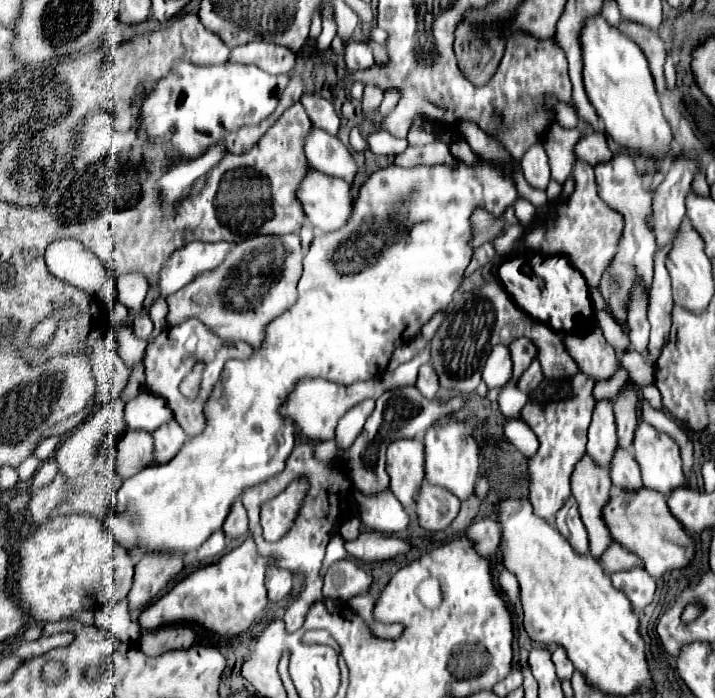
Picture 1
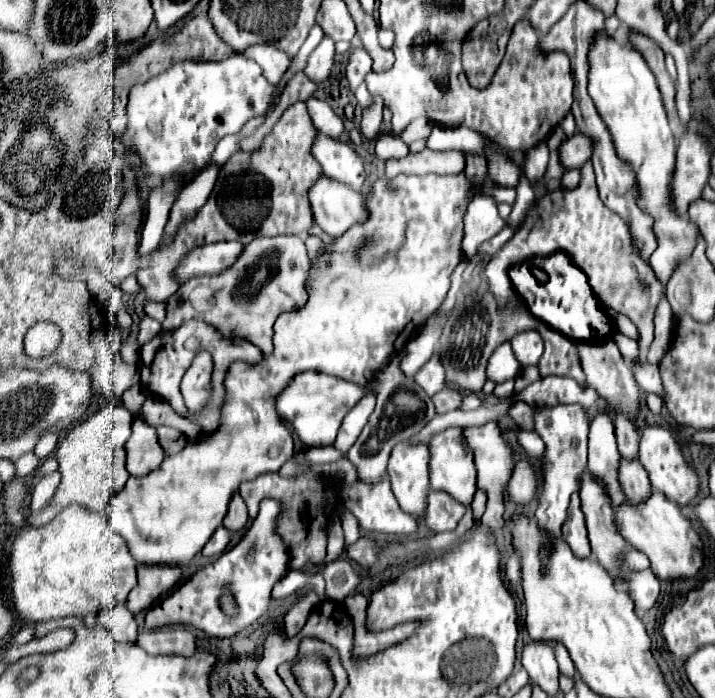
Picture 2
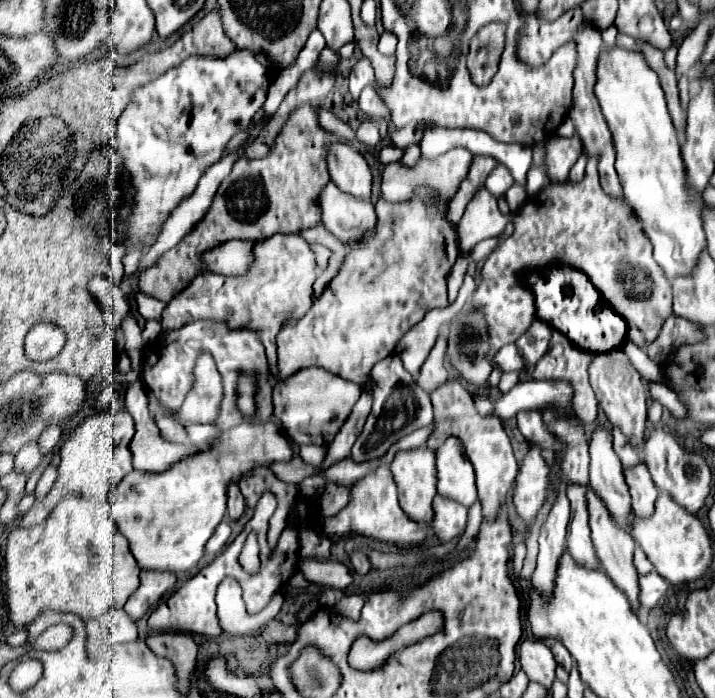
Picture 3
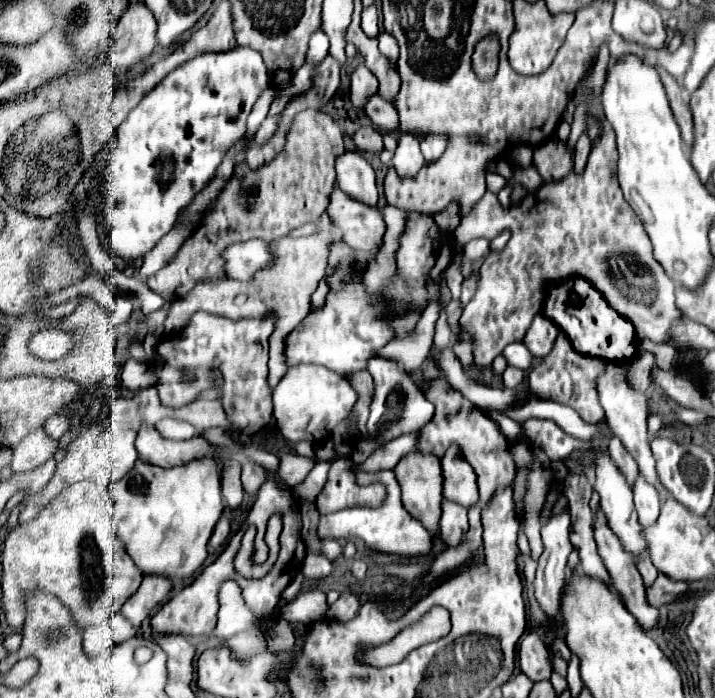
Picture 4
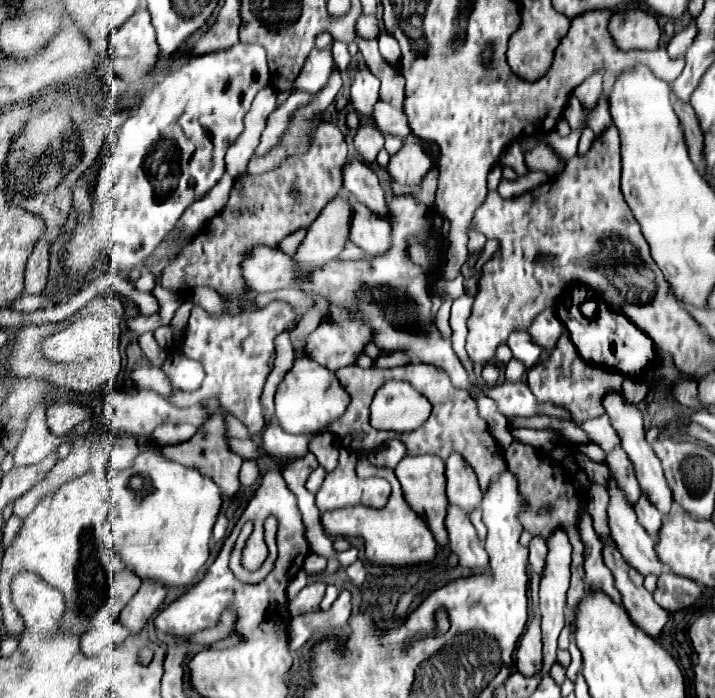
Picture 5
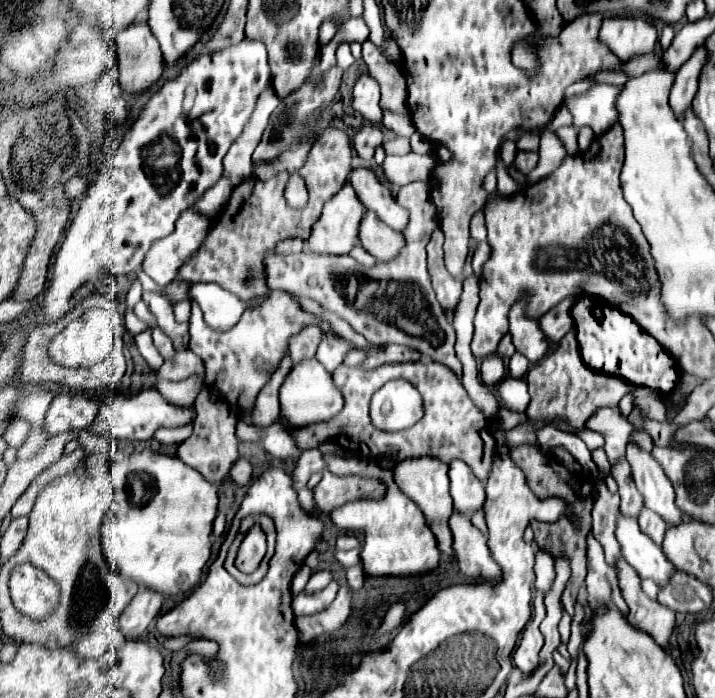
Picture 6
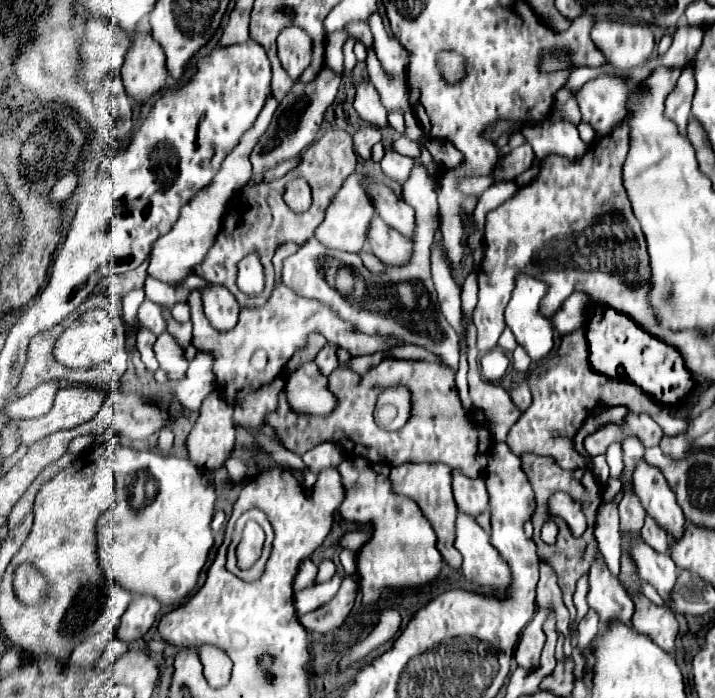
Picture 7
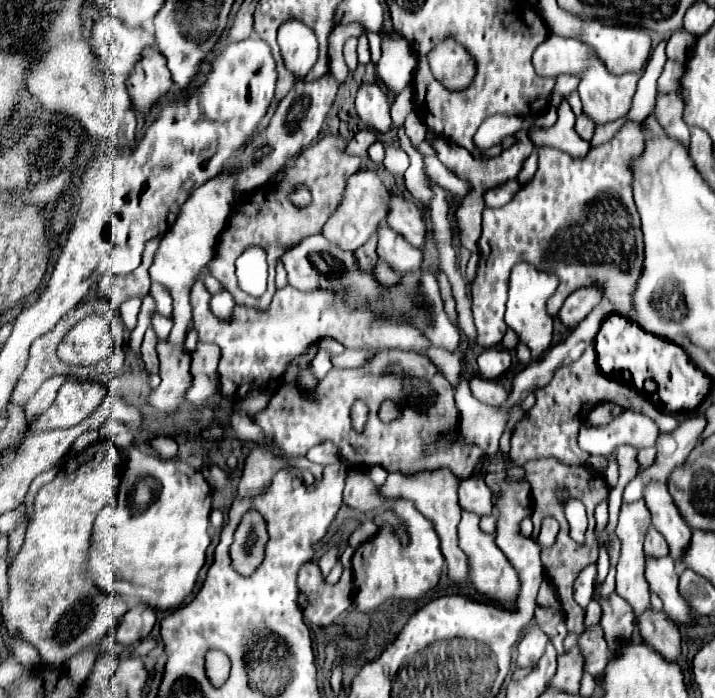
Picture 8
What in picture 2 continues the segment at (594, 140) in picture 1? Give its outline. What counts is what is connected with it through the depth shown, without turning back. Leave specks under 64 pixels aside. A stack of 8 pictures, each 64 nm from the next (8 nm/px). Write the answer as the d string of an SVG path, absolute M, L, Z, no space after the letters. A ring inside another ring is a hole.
M580 132L566 138L558 148L560 164L564 170L580 168L584 162L590 160L590 154L592 154L592 140Z

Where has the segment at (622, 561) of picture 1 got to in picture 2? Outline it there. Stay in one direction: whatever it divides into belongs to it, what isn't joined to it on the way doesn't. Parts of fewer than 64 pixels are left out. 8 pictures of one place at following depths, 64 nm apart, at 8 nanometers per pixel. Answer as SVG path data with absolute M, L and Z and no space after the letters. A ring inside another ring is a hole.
M628 548L628 552L626 552L626 568L628 570L648 570L650 562L640 550Z

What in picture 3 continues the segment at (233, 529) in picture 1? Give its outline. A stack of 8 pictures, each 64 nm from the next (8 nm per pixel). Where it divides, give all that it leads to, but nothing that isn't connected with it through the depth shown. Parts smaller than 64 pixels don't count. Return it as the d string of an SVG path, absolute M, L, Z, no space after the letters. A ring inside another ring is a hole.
M234 482L228 488L228 518L238 520L242 516L242 512L244 512L244 496Z

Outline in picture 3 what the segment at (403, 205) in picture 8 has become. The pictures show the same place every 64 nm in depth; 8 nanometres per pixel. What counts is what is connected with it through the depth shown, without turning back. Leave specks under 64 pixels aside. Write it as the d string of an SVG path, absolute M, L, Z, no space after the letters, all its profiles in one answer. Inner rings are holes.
M332 144L328 148L328 168L332 182L352 196L370 200L372 172L366 158L346 144Z

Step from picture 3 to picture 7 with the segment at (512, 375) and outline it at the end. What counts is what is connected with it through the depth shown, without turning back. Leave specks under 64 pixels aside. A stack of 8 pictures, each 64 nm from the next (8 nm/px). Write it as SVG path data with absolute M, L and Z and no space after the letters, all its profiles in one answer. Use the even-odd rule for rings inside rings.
M518 346L518 348L514 350L512 360L514 360L514 368L520 370L520 372L528 372L530 366L532 366L532 360L530 360L530 356L526 354L526 350L524 350L522 346Z

